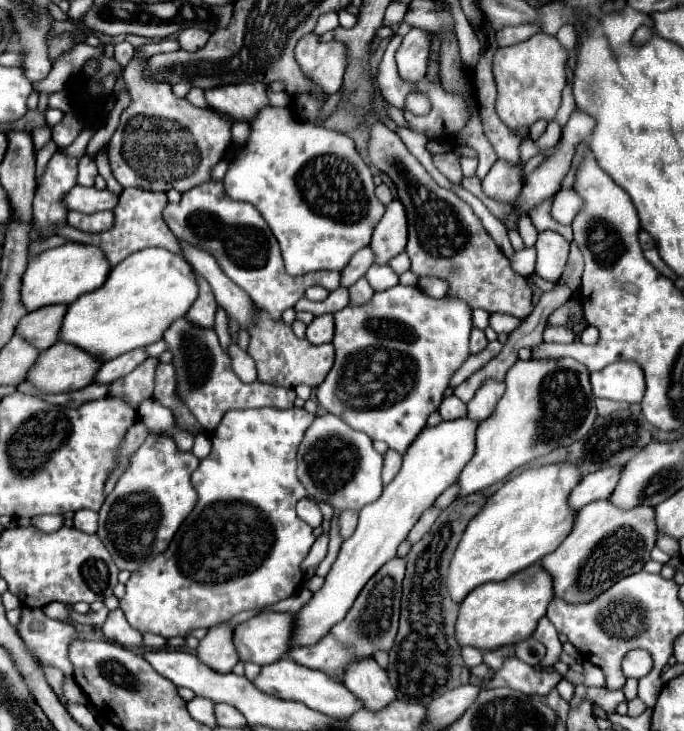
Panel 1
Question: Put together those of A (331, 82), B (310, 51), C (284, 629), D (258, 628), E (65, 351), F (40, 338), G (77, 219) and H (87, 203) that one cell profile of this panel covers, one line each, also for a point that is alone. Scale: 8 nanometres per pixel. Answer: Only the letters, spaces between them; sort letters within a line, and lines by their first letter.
A B
C D
E
F
G
H

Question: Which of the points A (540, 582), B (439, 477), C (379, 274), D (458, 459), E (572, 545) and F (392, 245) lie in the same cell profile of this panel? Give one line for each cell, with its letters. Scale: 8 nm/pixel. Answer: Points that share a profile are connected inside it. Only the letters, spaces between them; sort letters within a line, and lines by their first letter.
A
B D
C
E
F

